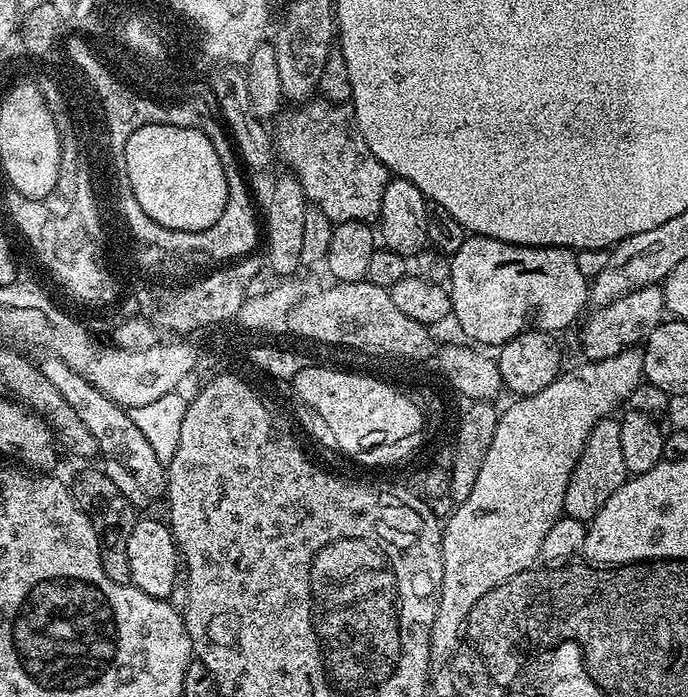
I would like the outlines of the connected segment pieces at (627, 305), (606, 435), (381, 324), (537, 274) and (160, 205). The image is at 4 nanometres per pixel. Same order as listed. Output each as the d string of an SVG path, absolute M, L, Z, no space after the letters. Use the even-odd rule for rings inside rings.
M660 284L642 286L625 296L619 296L604 308L596 308L588 321L585 319L584 333L580 336L580 348L584 351L583 359L605 360L617 356L619 352L627 352L639 345L652 331L664 323L664 290ZM637 343L637 344L636 344Z
M619 419L598 421L594 430L590 430L590 438L586 438L586 446L570 474L563 515L591 522L598 514L598 510L606 506L606 498L610 498L610 494L614 494L614 490L618 490L618 486L622 486L629 475L626 462L622 459L622 430Z
M365 280L354 283L336 282L320 292L303 295L289 312L288 328L290 332L292 330L296 335L308 340L348 346L362 352L376 354L378 358L390 352L390 354L421 356L422 359L426 359L433 355L436 348L433 333L427 325L416 322L414 318L409 318L403 314L402 310L399 310L398 306L395 305L389 289L374 286L373 283Z
M469 235L462 247L450 257L452 264L452 310L455 313L463 335L469 341L499 346L513 340L519 332L539 330L560 334L576 319L581 319L580 311L590 300L590 284L582 270L578 270L575 255L567 248L526 248L522 244L507 244L489 236Z
M187 123L155 124L134 130L126 142L126 169L133 188L132 200L144 211L145 217L174 232L197 232L214 226L214 222L222 218L228 187L222 162L218 162L218 153L210 138L206 138L203 127L187 128L184 124Z

